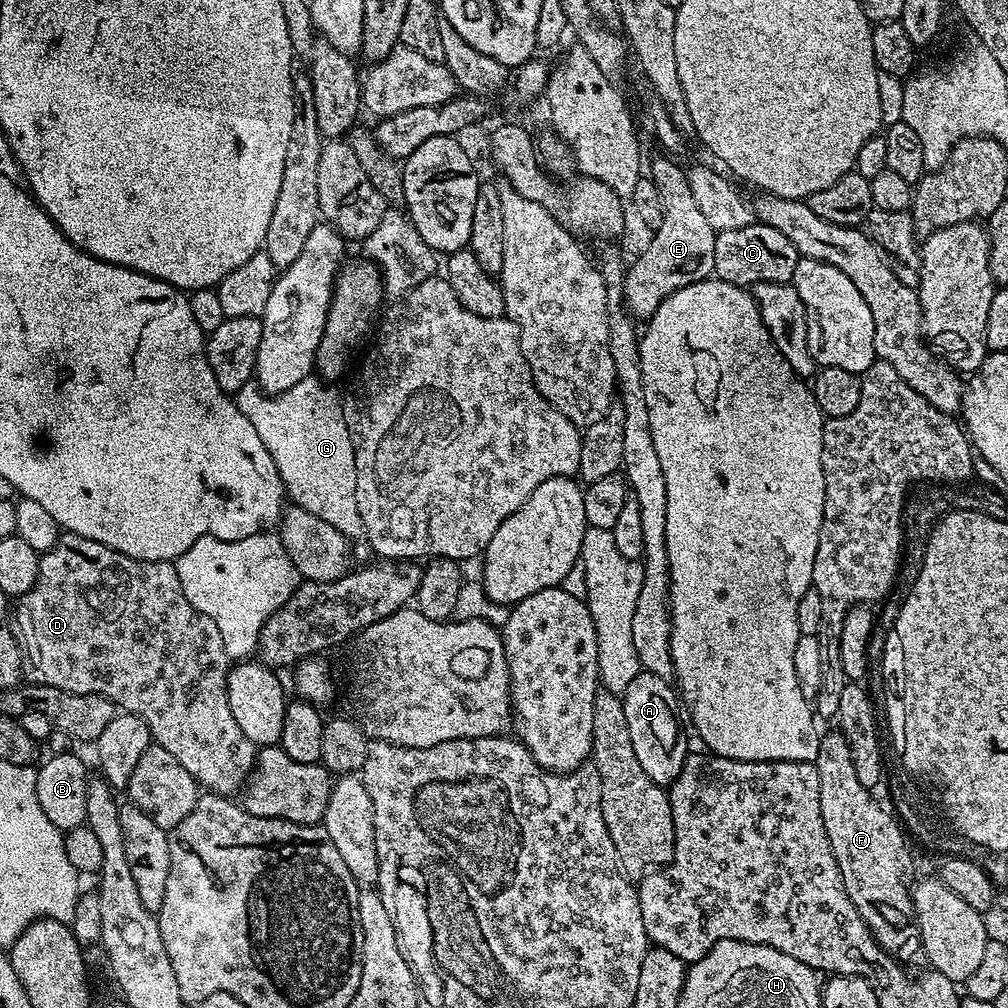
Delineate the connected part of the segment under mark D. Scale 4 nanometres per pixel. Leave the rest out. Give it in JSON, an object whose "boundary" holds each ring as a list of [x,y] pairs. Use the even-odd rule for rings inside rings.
{"boundary":[[[75,534],[61,535],[56,547],[41,555],[36,585],[15,601],[14,628],[31,671],[33,668],[43,683],[78,695],[102,695],[112,700],[125,713],[139,714],[147,723],[151,739],[159,747],[174,754],[174,758],[178,758],[178,762],[186,766],[186,770],[201,789],[212,794],[236,794],[232,792],[238,791],[243,784],[244,788],[249,783],[258,763],[258,746],[250,738],[246,738],[246,734],[242,734],[242,726],[234,722],[234,714],[228,701],[230,661],[226,654],[226,646],[222,646],[222,634],[218,634],[218,626],[214,626],[210,617],[202,614],[186,598],[175,563],[167,560],[130,558],[110,546],[99,544],[97,540],[88,540]]]}

